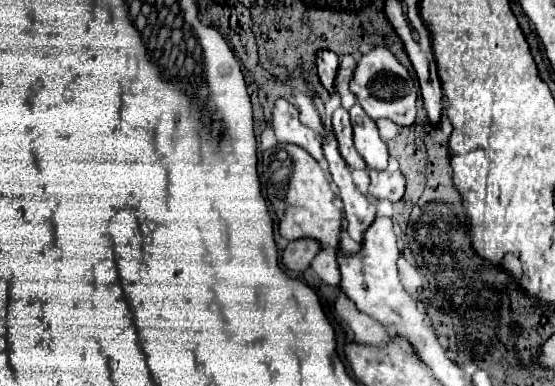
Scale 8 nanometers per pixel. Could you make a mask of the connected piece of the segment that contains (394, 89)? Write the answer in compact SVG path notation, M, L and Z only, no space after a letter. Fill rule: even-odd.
M376 46L374 50L362 56L362 60L354 70L350 88L358 96L360 106L372 120L388 118L398 126L410 126L416 118L416 98L418 98L416 80L386 46Z

